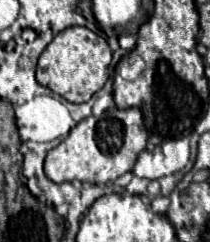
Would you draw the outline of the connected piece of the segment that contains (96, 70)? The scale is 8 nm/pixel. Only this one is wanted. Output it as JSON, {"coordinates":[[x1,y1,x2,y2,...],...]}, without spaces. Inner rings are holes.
{"coordinates":[[68,27,60,31,42,51,36,67,36,81,70,103,84,103,108,81,110,61,112,49,104,37,96,35,88,27]]}

